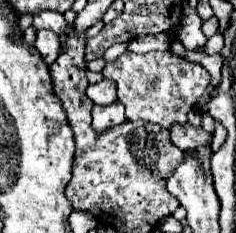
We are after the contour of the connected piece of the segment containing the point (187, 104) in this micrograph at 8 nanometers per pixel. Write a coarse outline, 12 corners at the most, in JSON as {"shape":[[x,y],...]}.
{"shape":[[171,50],[105,64],[127,120],[187,124],[211,80]]}

